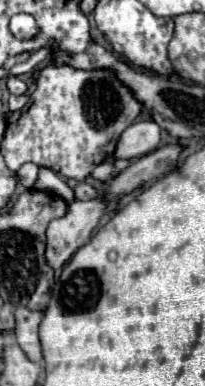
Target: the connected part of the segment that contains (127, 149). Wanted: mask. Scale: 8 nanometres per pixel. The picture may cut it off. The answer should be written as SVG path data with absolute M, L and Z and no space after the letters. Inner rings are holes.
M138 120L136 124L128 126L118 144L114 158L116 160L132 160L140 158L152 150L156 150L160 144L160 126L154 120Z

